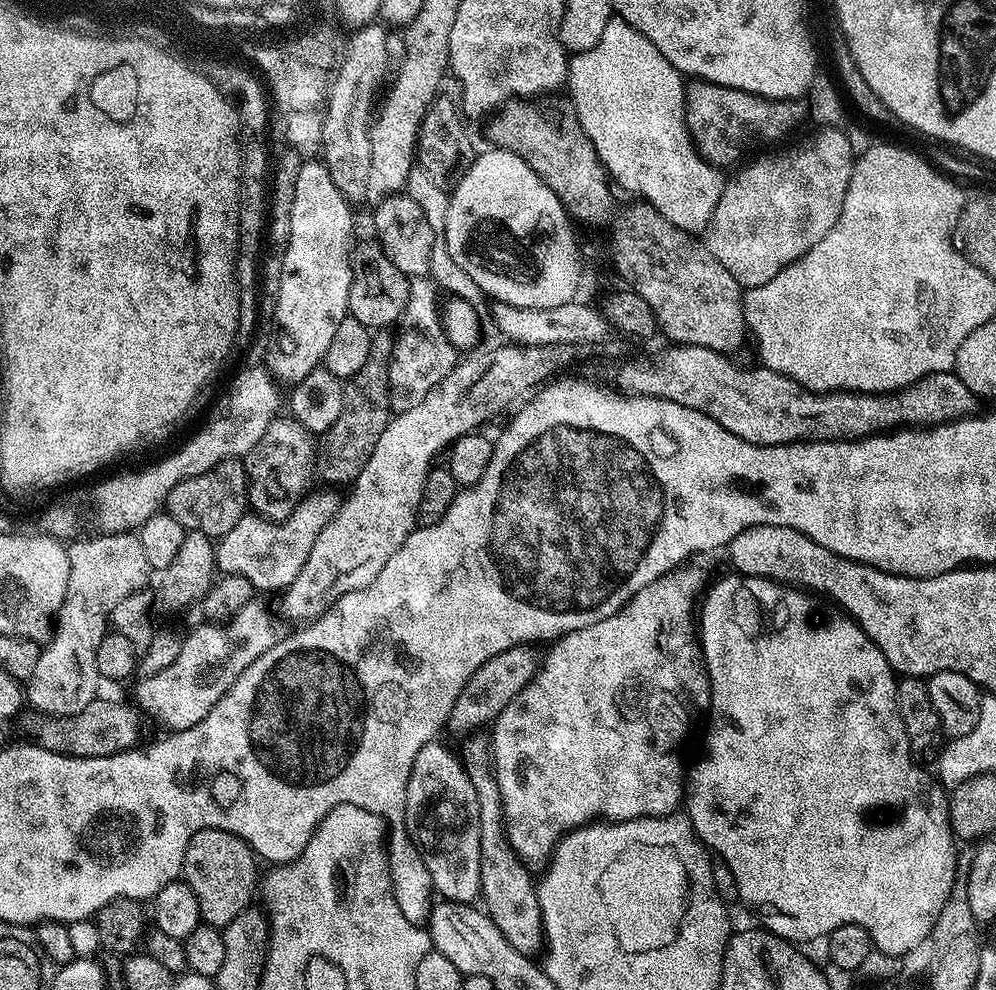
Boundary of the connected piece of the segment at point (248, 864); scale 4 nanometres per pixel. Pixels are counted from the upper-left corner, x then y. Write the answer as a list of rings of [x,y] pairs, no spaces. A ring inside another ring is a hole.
[[[207,828],[206,830],[198,830],[198,834],[194,834],[194,838],[190,838],[184,855],[182,879],[184,883],[192,887],[198,898],[200,918],[203,923],[223,930],[230,922],[234,922],[234,918],[238,918],[238,914],[242,914],[242,910],[250,907],[253,903],[252,895],[255,892],[257,895],[258,892],[256,864],[258,865],[258,857],[249,844],[240,836],[230,834],[226,830]]]

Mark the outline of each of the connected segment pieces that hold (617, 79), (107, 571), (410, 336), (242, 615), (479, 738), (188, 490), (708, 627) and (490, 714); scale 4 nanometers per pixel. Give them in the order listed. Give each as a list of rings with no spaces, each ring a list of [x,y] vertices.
[[[613,18],[606,22],[606,30],[602,30],[602,38],[598,38],[598,42],[594,42],[594,46],[590,46],[590,50],[585,52],[577,52],[568,61],[568,82],[566,92],[572,95],[570,99],[571,107],[574,109],[578,122],[582,126],[582,130],[586,134],[586,138],[590,140],[600,163],[604,166],[604,171],[617,185],[621,184],[628,192],[637,192],[639,199],[648,207],[653,208],[658,214],[662,214],[662,218],[666,218],[666,222],[670,222],[674,226],[678,226],[683,232],[693,234],[703,233],[704,228],[710,222],[710,218],[714,214],[714,206],[718,206],[718,198],[724,193],[724,185],[726,176],[723,176],[721,169],[715,164],[708,163],[699,152],[696,151],[692,143],[692,135],[688,132],[688,123],[684,120],[684,90],[686,87],[685,79],[680,72],[670,66],[670,62],[666,62],[666,58],[662,58],[662,54],[658,54],[658,46],[654,46],[654,42],[650,42],[650,38],[646,38],[642,34],[638,34],[638,30],[634,30],[634,26],[630,26],[626,21],[619,18]]]
[[[126,532],[111,534],[95,534],[89,540],[77,538],[67,545],[70,558],[70,582],[66,586],[66,598],[56,615],[56,623],[52,639],[40,649],[38,666],[34,674],[26,681],[26,700],[35,711],[45,716],[73,716],[78,710],[86,710],[92,700],[97,699],[96,692],[102,687],[98,674],[98,646],[102,638],[110,631],[110,617],[114,606],[122,602],[122,598],[130,598],[130,594],[141,591],[150,575],[146,562],[146,554],[142,551],[139,535]]]
[[[416,278],[409,283],[406,310],[399,318],[392,341],[388,397],[393,413],[418,406],[458,362],[458,351],[448,339],[441,320],[442,300],[436,294],[438,288],[428,278]]]
[[[253,598],[228,623],[200,622],[200,625],[189,636],[183,637],[182,654],[178,654],[178,658],[174,658],[174,663],[171,666],[166,666],[166,670],[162,670],[158,674],[135,681],[135,684],[137,683],[135,707],[147,719],[149,716],[154,723],[161,724],[164,730],[172,732],[181,732],[202,722],[206,718],[206,714],[210,714],[210,710],[214,710],[214,706],[220,701],[222,694],[226,694],[226,690],[230,690],[234,686],[234,682],[240,677],[242,670],[246,670],[246,666],[250,666],[250,662],[254,662],[262,654],[266,654],[266,650],[270,650],[282,639],[282,631],[280,632],[279,626],[276,625],[277,617],[274,612],[273,616],[271,610],[259,598]]]
[[[472,734],[463,741],[464,749],[458,752],[466,774],[470,778],[470,786],[474,786],[474,794],[478,794],[478,810],[480,811],[480,895],[482,897],[483,911],[502,930],[506,942],[514,946],[522,954],[535,957],[545,947],[544,923],[540,913],[540,900],[536,896],[537,881],[532,880],[529,865],[525,864],[515,852],[512,851],[508,835],[504,832],[504,803],[502,794],[498,790],[496,769],[492,767],[492,746],[489,737],[484,734]]]
[[[240,458],[223,460],[210,470],[194,478],[186,478],[170,490],[164,500],[164,508],[188,532],[201,532],[209,538],[219,538],[230,534],[234,526],[249,511],[248,480],[244,461]]]
[[[731,575],[732,576],[722,577],[716,585],[713,583],[711,587],[703,593],[702,603],[698,608],[698,639],[700,642],[700,649],[704,651],[704,664],[708,668],[708,678],[712,681],[712,702],[710,705],[710,715],[707,717],[707,720],[709,719],[708,753],[705,754],[704,760],[698,761],[693,768],[691,765],[690,771],[686,776],[686,787],[684,789],[684,799],[682,801],[683,807],[685,809],[688,807],[688,809],[686,809],[686,815],[688,820],[692,823],[692,829],[696,832],[696,835],[700,837],[705,848],[715,853],[719,859],[724,860],[726,866],[730,866],[730,874],[734,874],[734,882],[738,886],[739,899],[741,901],[745,900],[754,911],[761,912],[762,915],[768,916],[762,921],[763,927],[767,929],[767,931],[782,937],[784,940],[801,942],[800,940],[816,940],[819,936],[820,939],[827,938],[836,927],[854,923],[860,927],[864,927],[866,931],[869,932],[869,936],[872,939],[872,943],[876,950],[890,956],[901,958],[907,957],[907,952],[914,951],[923,940],[925,943],[925,941],[931,937],[935,920],[938,918],[939,912],[945,906],[947,898],[950,897],[950,890],[955,880],[958,844],[952,835],[952,823],[948,817],[949,793],[942,787],[939,779],[933,778],[931,775],[928,777],[927,774],[912,761],[914,749],[908,740],[908,731],[902,722],[900,711],[896,708],[897,677],[894,675],[890,665],[886,662],[882,650],[878,650],[878,646],[874,646],[874,642],[856,625],[856,621],[843,611],[837,610],[832,606],[825,606],[815,595],[809,594],[807,591],[797,590],[791,586],[778,584],[774,580],[763,580],[760,576]]]
[[[528,646],[511,648],[502,650],[502,654],[490,658],[490,662],[482,662],[482,666],[478,666],[466,682],[462,694],[458,694],[458,702],[454,702],[454,710],[446,725],[447,731],[464,738],[477,730],[487,729],[502,714],[502,710],[506,710],[510,701],[535,678],[538,656],[532,651]]]

